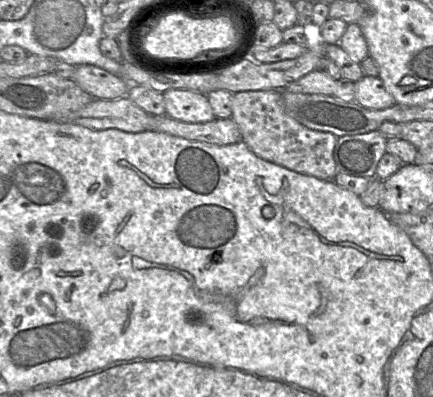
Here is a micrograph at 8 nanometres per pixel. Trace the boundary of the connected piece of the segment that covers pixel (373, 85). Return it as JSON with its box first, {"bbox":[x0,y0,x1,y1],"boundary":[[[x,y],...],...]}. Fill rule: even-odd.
{"bbox":[355,75,396,110],"boundary":[[[367,75],[355,82],[355,101],[365,108],[374,110],[389,108],[396,103],[379,76]]]}

